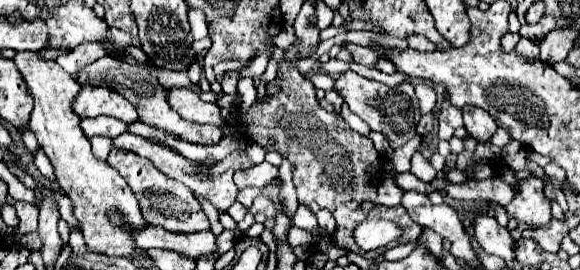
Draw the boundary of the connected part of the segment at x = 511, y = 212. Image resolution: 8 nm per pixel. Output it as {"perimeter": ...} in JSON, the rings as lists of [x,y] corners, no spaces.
{"perimeter":[[[502,172],[502,180],[508,184],[518,184],[518,194],[506,206],[508,216],[516,218],[520,224],[532,224],[532,226],[542,226],[550,222],[552,218],[550,202],[544,198],[542,180],[526,178],[518,182],[514,178],[514,172]]]}

